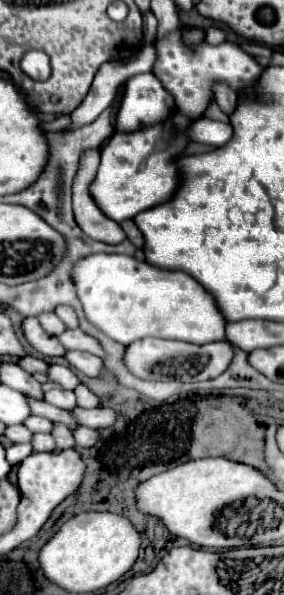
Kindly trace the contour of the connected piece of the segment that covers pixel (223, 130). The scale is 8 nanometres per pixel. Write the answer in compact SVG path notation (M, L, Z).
M204 116L200 120L196 120L188 130L188 136L194 142L204 142L204 144L212 144L212 146L224 146L232 138L232 134L234 134L234 130L230 124L216 122L216 120L210 120Z

